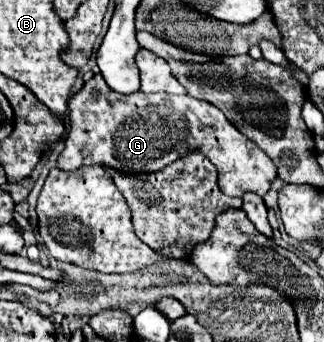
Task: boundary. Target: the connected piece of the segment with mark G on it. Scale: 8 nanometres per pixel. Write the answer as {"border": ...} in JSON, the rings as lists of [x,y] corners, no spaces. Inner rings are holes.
{"border":[[[97,73],[83,89],[69,99],[71,133],[59,155],[59,169],[73,171],[83,165],[107,165],[125,173],[161,171],[175,159],[199,151],[217,167],[219,187],[225,195],[241,197],[247,191],[265,195],[277,177],[271,157],[239,133],[227,117],[211,103],[169,93],[131,93],[121,95],[107,87]]]}

